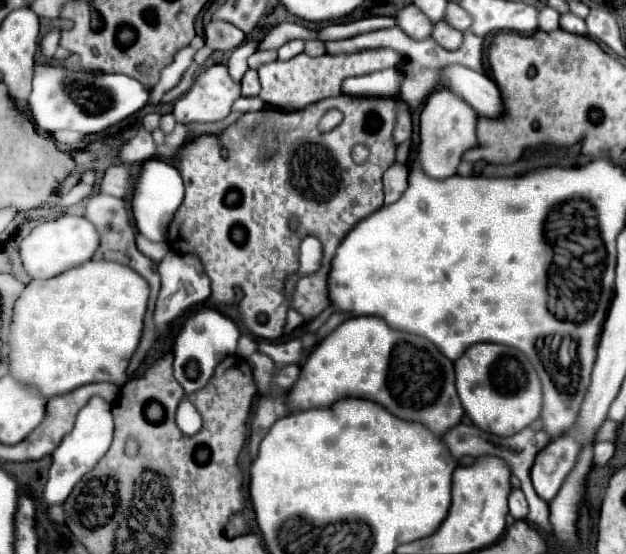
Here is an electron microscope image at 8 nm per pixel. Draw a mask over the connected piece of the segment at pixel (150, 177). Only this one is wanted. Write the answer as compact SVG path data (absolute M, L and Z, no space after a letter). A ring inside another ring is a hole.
M162 159L146 161L142 165L142 173L136 183L136 193L132 199L132 211L138 231L150 241L166 241L168 225L174 219L174 213L178 211L182 201L184 201L184 183L180 171L172 163Z

